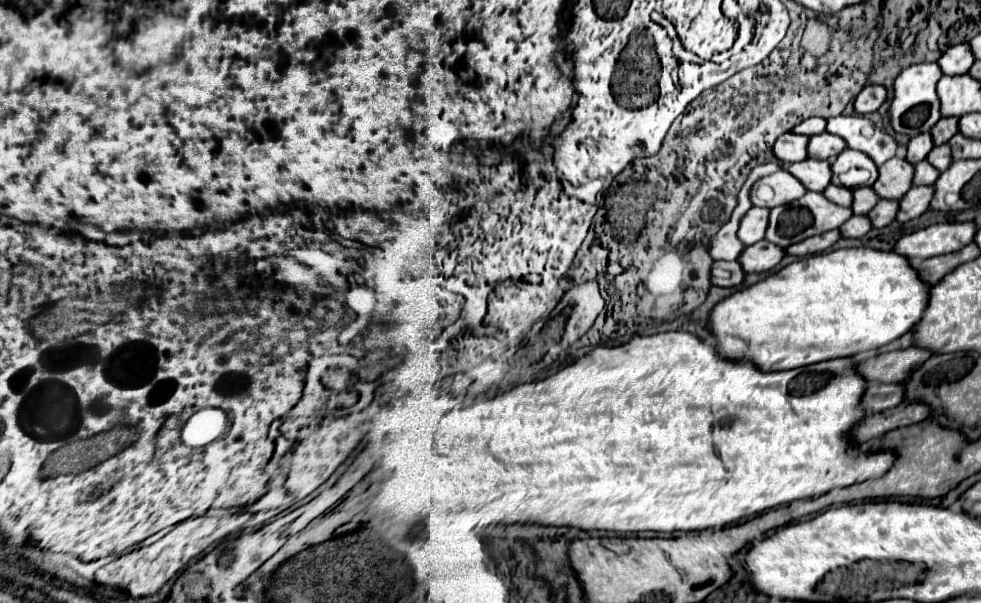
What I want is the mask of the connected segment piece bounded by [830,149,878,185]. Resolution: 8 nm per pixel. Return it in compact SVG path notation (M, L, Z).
M844 149L834 161L832 161L832 175L840 175L852 167L856 169L866 169L870 173L870 179L866 181L866 185L872 185L876 181L876 165L872 165L872 159L870 157L864 157L864 153L860 151L852 151L852 149Z

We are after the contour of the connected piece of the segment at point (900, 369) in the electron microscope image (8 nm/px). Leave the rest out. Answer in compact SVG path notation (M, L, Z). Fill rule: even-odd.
M904 349L904 351L892 351L892 353L880 353L874 359L862 359L856 363L858 375L866 383L878 381L878 383L900 383L904 377L908 377L908 369L912 365L918 365L920 361L926 361L930 353L926 349Z

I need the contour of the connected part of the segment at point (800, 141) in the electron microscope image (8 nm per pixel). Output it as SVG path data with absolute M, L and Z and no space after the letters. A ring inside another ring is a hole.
M784 133L776 139L772 153L774 153L776 159L790 165L790 163L796 163L796 161L804 161L808 157L804 153L804 145L808 145L808 137L800 137L796 133Z

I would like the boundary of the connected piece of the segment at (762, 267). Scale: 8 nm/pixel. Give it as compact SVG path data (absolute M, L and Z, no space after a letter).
M758 241L754 245L744 247L744 251L738 257L738 263L742 265L744 273L762 273L776 267L784 255L786 253L782 247L770 245L768 241Z

